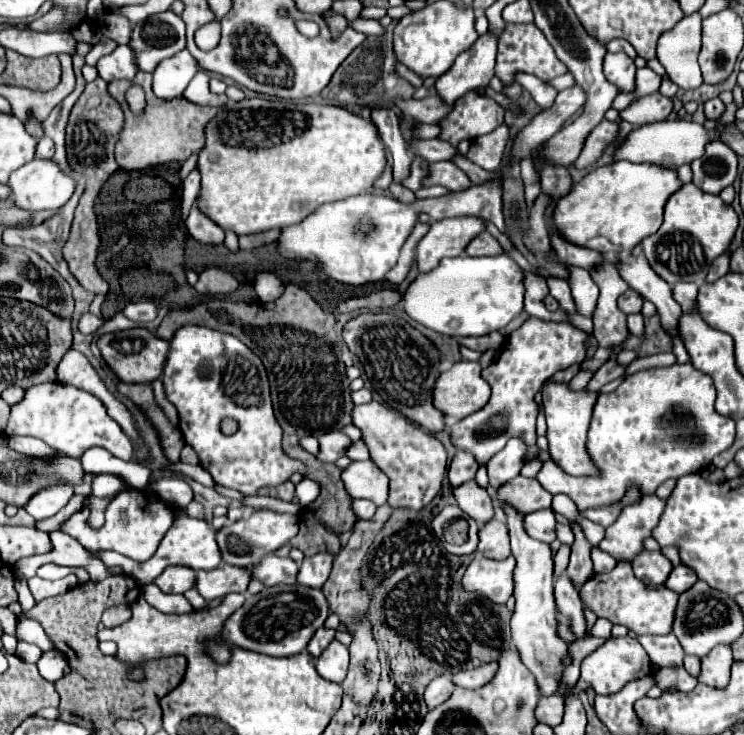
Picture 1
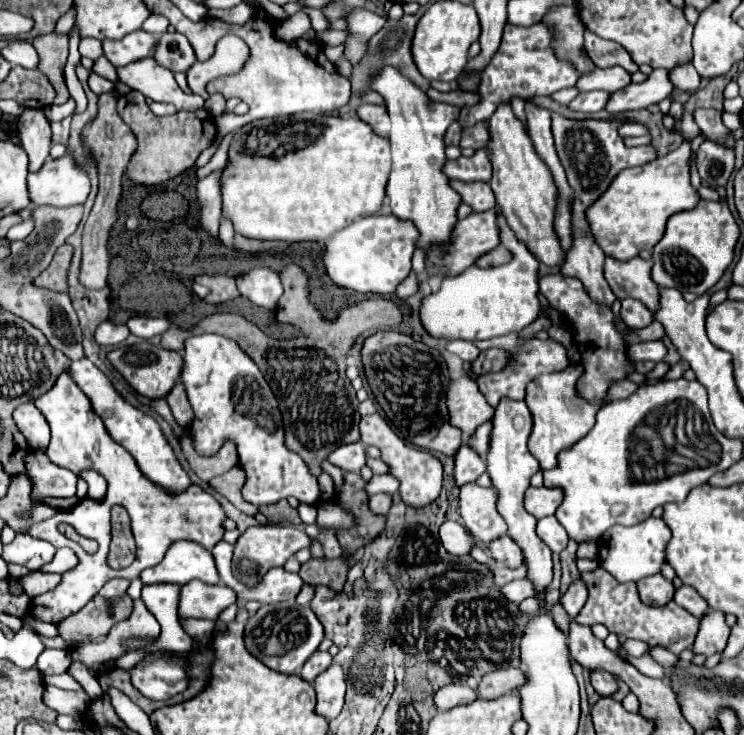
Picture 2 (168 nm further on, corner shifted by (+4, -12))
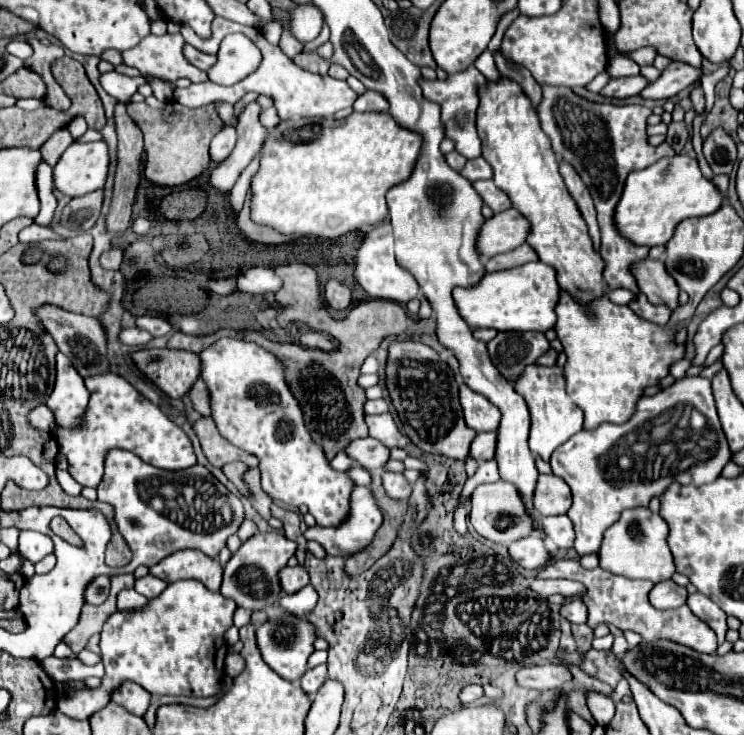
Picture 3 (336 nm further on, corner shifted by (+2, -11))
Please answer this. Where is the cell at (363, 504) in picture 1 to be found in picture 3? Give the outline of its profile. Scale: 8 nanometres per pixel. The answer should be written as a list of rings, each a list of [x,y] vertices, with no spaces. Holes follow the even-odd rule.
[[[385,471],[383,473],[383,487],[389,497],[393,499],[409,499],[411,495],[411,483],[405,479],[403,473]]]

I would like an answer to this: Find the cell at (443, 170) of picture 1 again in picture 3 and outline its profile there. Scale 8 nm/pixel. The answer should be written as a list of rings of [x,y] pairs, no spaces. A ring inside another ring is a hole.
[[[489,179],[489,181],[475,181],[473,187],[477,189],[477,193],[483,197],[485,205],[489,205],[495,213],[501,213],[505,209],[511,209],[513,203],[511,199],[507,197],[505,191],[501,191],[499,187],[495,187],[495,183]]]

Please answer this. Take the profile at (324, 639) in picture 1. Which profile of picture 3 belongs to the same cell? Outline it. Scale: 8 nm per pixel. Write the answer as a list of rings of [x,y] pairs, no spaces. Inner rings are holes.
[[[319,665],[315,669],[309,669],[303,677],[301,677],[301,689],[307,693],[307,695],[315,695],[321,687],[321,683],[325,683],[327,679],[327,671],[325,671],[325,665]]]

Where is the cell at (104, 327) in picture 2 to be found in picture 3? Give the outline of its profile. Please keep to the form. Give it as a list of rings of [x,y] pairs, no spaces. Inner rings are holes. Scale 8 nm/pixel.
[[[133,327],[133,329],[123,329],[121,335],[119,335],[119,339],[121,339],[125,345],[145,345],[145,343],[149,343],[149,341],[153,339],[153,335],[149,335],[149,333],[143,331],[143,329]]]

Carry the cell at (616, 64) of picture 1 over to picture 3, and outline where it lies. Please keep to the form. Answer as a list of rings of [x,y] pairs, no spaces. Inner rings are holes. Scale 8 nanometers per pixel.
[[[615,55],[615,59],[609,61],[607,71],[609,71],[611,77],[625,77],[625,75],[639,75],[641,67],[631,57]]]

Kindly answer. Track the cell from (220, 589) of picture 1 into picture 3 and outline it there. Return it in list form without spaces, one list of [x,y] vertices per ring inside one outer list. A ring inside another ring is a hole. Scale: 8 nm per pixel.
[[[177,581],[173,585],[167,585],[167,589],[159,595],[159,597],[153,597],[149,599],[149,603],[143,607],[143,609],[129,609],[129,611],[115,611],[103,625],[103,631],[101,631],[101,657],[103,657],[103,665],[105,665],[105,675],[101,679],[101,685],[97,689],[71,689],[71,687],[65,687],[63,683],[59,683],[59,691],[61,691],[61,699],[59,699],[59,711],[73,717],[73,719],[89,719],[93,713],[101,711],[111,701],[111,693],[125,681],[133,681],[137,685],[141,685],[143,689],[147,689],[149,693],[153,695],[183,695],[183,697],[213,697],[217,693],[221,693],[221,683],[223,683],[223,673],[225,673],[225,655],[227,655],[227,641],[225,641],[225,631],[233,625],[233,613],[235,613],[237,605],[231,601],[231,599],[225,599],[221,593],[217,591],[209,591],[203,583],[197,583],[197,581]]]

